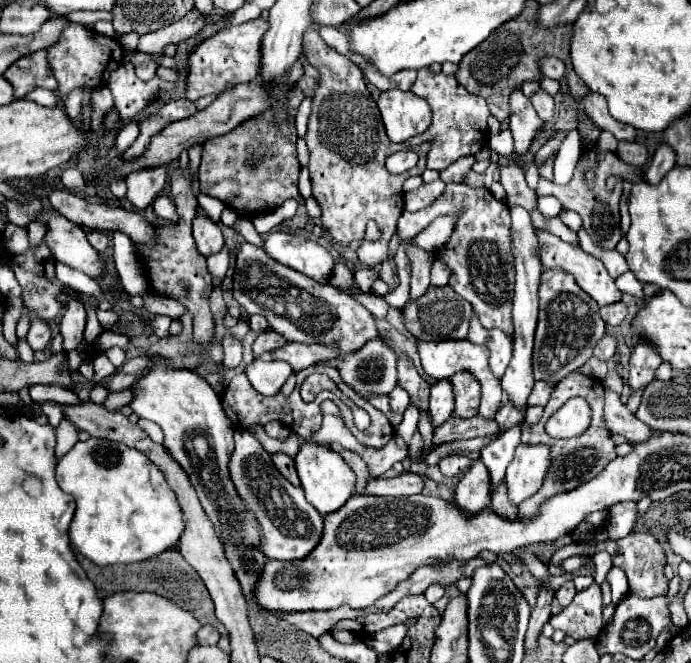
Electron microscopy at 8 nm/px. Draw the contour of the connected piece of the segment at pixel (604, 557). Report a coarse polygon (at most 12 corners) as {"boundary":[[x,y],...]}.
{"boundary":[[607,551],[593,555],[594,580],[601,586],[612,567]]}

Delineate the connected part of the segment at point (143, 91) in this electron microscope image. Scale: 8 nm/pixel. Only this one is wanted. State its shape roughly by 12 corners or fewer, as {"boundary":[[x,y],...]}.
{"boundary":[[132,63],[110,73],[116,111],[128,121],[154,101],[164,83],[136,77]]}

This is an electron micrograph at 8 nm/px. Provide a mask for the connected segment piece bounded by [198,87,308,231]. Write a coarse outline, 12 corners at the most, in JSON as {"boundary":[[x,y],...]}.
{"boundary":[[294,87],[284,125],[264,111],[204,143],[200,191],[240,215],[298,193]]}

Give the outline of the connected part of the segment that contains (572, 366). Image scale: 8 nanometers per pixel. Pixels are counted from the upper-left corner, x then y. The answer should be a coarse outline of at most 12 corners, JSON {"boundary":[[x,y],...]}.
{"boundary":[[544,271],[534,377],[556,385],[606,333],[572,275]]}

